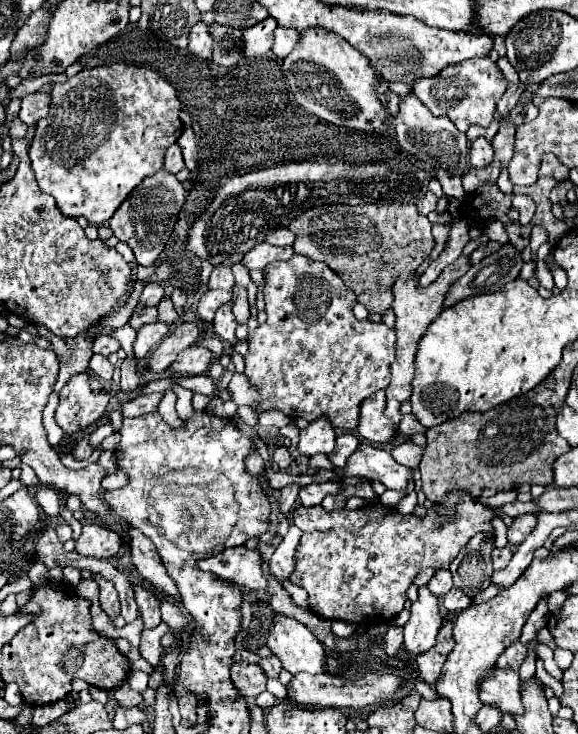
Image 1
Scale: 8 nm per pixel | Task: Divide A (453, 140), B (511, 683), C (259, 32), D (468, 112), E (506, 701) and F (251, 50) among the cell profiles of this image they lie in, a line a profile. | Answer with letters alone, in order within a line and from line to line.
A
B E
C F
D

